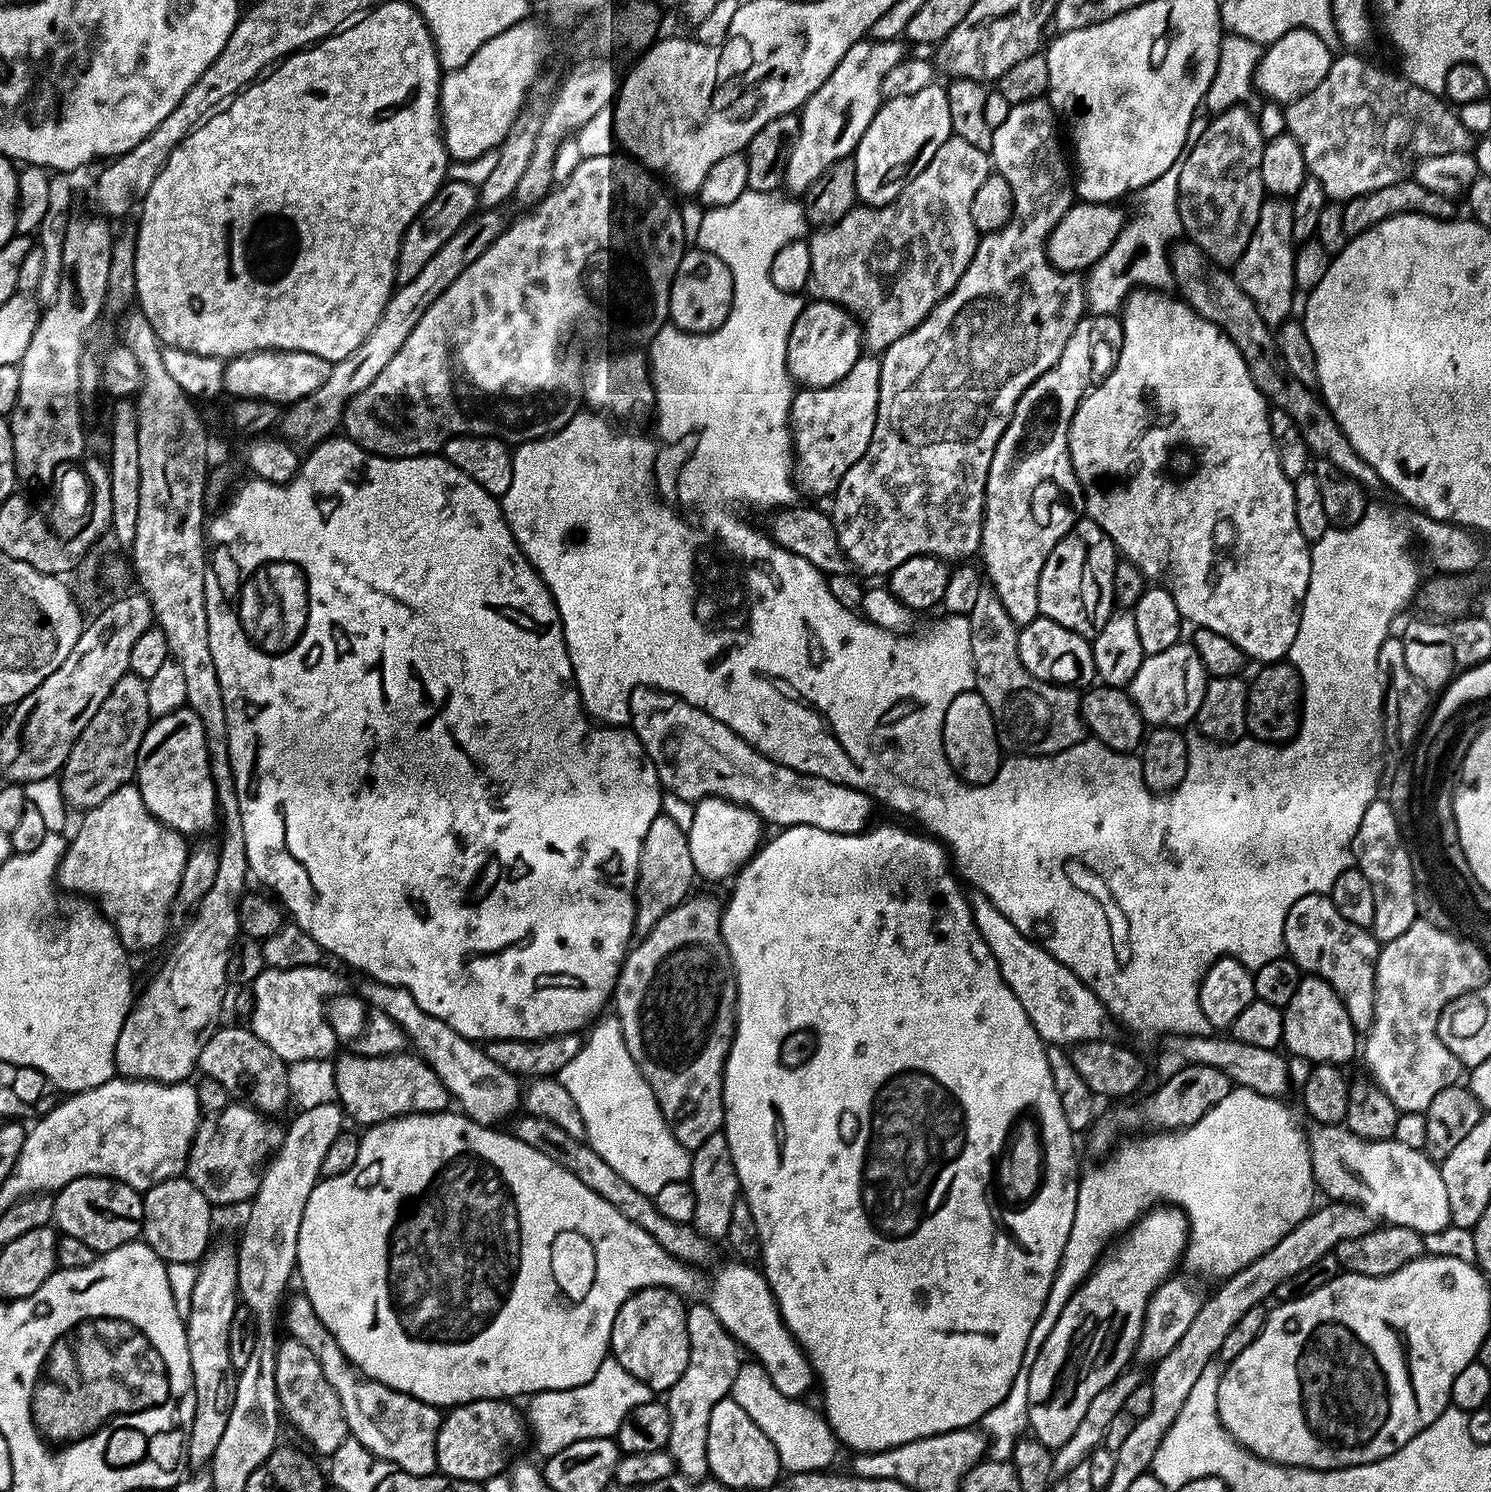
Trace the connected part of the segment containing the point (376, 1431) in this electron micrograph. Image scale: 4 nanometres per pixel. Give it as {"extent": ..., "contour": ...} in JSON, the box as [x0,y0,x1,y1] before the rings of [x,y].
{"extent":[282,1294,442,1476],"contour":[[[296,1294],[291,1300],[292,1297],[287,1301],[282,1316],[283,1327],[284,1324],[288,1327],[287,1335],[291,1339],[302,1342],[302,1346],[306,1346],[306,1350],[318,1358],[318,1366],[322,1366],[326,1382],[334,1386],[334,1394],[338,1394],[338,1402],[342,1402],[350,1436],[357,1439],[377,1459],[393,1464],[401,1472],[415,1476],[433,1475],[437,1471],[436,1439],[442,1419],[441,1409],[435,1404],[414,1400],[410,1394],[394,1390],[382,1382],[361,1376],[342,1354],[330,1330],[322,1326],[307,1298]]]}

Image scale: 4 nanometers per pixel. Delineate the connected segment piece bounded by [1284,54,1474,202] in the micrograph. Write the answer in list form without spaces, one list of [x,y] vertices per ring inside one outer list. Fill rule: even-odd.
[[[1360,54],[1350,55],[1354,56],[1337,55],[1330,66],[1330,74],[1326,74],[1310,94],[1284,108],[1287,135],[1293,136],[1302,146],[1308,175],[1322,182],[1322,190],[1329,201],[1347,202],[1362,194],[1382,190],[1382,186],[1394,186],[1394,182],[1405,179],[1413,171],[1417,160],[1424,160],[1427,156],[1473,151],[1472,132],[1456,117],[1455,107],[1422,90],[1422,86],[1414,86],[1414,82],[1395,71],[1387,72],[1356,56]]]

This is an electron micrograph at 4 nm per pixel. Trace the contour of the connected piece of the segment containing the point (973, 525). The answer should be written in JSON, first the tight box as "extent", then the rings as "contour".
{"extent":[830,99,1086,577],"contour":[[[1047,99],[1031,100],[1021,104],[1013,104],[1010,114],[1006,114],[1006,122],[992,130],[992,150],[990,164],[1006,182],[1010,182],[1010,190],[1014,194],[1014,210],[1010,222],[1002,230],[980,236],[980,244],[974,250],[974,258],[970,266],[966,266],[966,274],[958,278],[958,286],[910,334],[902,334],[898,342],[894,342],[879,357],[880,385],[878,386],[878,418],[874,422],[874,434],[870,438],[870,446],[866,446],[866,454],[846,470],[846,478],[837,486],[831,497],[830,515],[832,525],[838,538],[838,546],[844,552],[845,561],[852,564],[860,572],[868,576],[887,577],[906,558],[915,556],[936,556],[939,560],[964,562],[975,557],[980,551],[982,538],[982,522],[984,521],[984,495],[986,494],[986,474],[990,474],[990,458],[994,458],[994,450],[998,440],[1006,430],[1010,418],[1014,414],[1014,406],[1018,406],[1018,398],[1034,383],[1058,358],[1062,358],[1062,349],[1070,342],[1070,334],[1074,334],[1074,326],[1086,315],[1084,303],[1084,280],[1075,272],[1059,272],[1048,261],[1048,236],[1058,226],[1060,219],[1070,210],[1074,203],[1074,172],[1064,161],[1064,148],[1060,145],[1060,132],[1056,129],[1058,114]]]}

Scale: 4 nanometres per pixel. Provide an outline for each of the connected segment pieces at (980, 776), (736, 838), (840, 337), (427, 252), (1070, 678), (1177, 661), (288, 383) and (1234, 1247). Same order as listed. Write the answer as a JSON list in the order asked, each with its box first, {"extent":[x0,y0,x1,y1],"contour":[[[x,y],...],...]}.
[{"extent":[944,692,1000,784],"contour":[[[963,692],[958,694],[958,698],[954,698],[954,702],[950,702],[950,710],[946,710],[944,723],[944,749],[952,769],[958,773],[961,780],[969,784],[989,784],[994,777],[1000,775],[1000,739],[996,736],[990,706],[986,706],[979,692]]]},{"extent":[687,796,766,881],"contour":[[[708,796],[704,800],[695,801],[693,810],[693,822],[687,830],[688,841],[690,842],[690,858],[694,858],[694,870],[701,881],[708,880],[712,872],[707,868],[708,860],[716,856],[716,852],[732,857],[728,860],[725,868],[720,868],[716,876],[720,880],[735,877],[736,873],[752,859],[755,852],[760,849],[765,839],[766,825],[758,814],[754,814],[749,808],[741,808],[738,804],[732,804],[717,796]]]},{"extent":[786,300,862,388],"contour":[[[825,300],[805,303],[790,330],[786,346],[786,366],[797,385],[806,388],[834,386],[862,355],[862,329],[859,320],[842,306]]]},{"extent":[396,180,477,285],"contour":[[[448,180],[434,194],[434,198],[428,203],[421,212],[416,215],[414,222],[404,232],[404,237],[400,240],[400,253],[396,259],[396,283],[397,285],[410,282],[450,242],[450,238],[467,220],[472,219],[477,211],[477,189],[466,182]]]},{"extent":[1018,615,1097,686],"contour":[[[1039,615],[1034,622],[1019,629],[1018,654],[1022,658],[1022,666],[1026,666],[1026,670],[1039,680],[1065,686],[1092,686],[1097,683],[1091,643],[1074,634],[1074,630],[1066,630],[1066,626],[1058,626],[1058,622],[1045,616]]]},{"extent":[1126,642,1209,729],"contour":[[[1181,642],[1170,646],[1170,650],[1162,650],[1162,654],[1145,656],[1142,666],[1138,666],[1138,674],[1134,674],[1126,691],[1131,696],[1136,709],[1140,711],[1145,725],[1183,729],[1184,724],[1191,725],[1195,721],[1198,706],[1202,706],[1202,698],[1206,694],[1209,679],[1208,671],[1202,666],[1202,658],[1198,658],[1198,650],[1194,650],[1194,646],[1190,642]]]},{"extent":[226,348,333,406],"contour":[[[277,348],[247,352],[227,361],[226,392],[238,400],[265,400],[277,406],[291,406],[318,391],[330,378],[332,366],[333,361],[318,358],[318,354],[287,352]]]},{"extent":[978,1098,1318,1460],"contour":[[[1280,1098],[1261,1099],[1260,1108],[1256,1108],[1255,1099],[1236,1099],[1229,1099],[1226,1106],[1212,1108],[1202,1114],[1202,1118],[1189,1128],[1156,1130],[1151,1133],[1153,1136],[1117,1143],[1110,1154],[1101,1159],[1105,1159],[1101,1164],[1081,1175],[1078,1206],[1074,1206],[1074,1226],[1070,1230],[1070,1238],[1066,1238],[1066,1250],[1062,1250],[1062,1262],[1050,1286],[1046,1306],[1038,1322],[1034,1322],[1034,1330],[1030,1330],[1026,1354],[1022,1358],[1022,1366],[1018,1366],[1018,1378],[1014,1378],[1010,1394],[1006,1394],[1006,1398],[1002,1398],[1002,1402],[998,1402],[998,1406],[978,1422],[988,1439],[986,1448],[991,1459],[1008,1460],[1017,1440],[1029,1431],[1030,1366],[1034,1366],[1034,1358],[1038,1358],[1038,1350],[1042,1350],[1042,1342],[1046,1342],[1050,1330],[1054,1330],[1054,1322],[1058,1322],[1062,1306],[1070,1302],[1072,1295],[1100,1263],[1109,1245],[1138,1223],[1144,1213],[1157,1206],[1179,1208],[1188,1218],[1188,1245],[1184,1251],[1183,1267],[1188,1267],[1185,1269],[1189,1273],[1201,1272],[1215,1282],[1223,1282],[1238,1270],[1250,1266],[1250,1262],[1262,1258],[1266,1250],[1278,1246],[1278,1242],[1282,1242],[1282,1238],[1286,1238],[1286,1234],[1290,1234],[1290,1230],[1294,1230],[1294,1226],[1313,1211],[1312,1199],[1318,1196],[1318,1189],[1312,1173],[1308,1138],[1305,1129],[1300,1129],[1295,1114]]]}]

